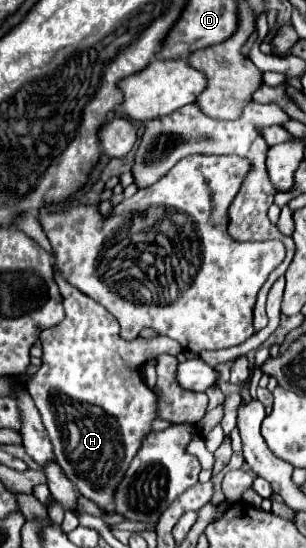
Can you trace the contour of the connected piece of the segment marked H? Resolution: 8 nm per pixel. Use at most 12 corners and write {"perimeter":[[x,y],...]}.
{"perimeter":[[58,271],[66,317],[40,335],[28,393],[56,463],[114,509],[158,419],[140,371],[178,355],[124,341]]}

